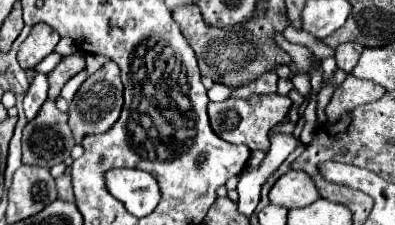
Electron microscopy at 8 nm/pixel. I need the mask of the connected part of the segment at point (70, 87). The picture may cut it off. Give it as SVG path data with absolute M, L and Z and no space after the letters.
M82 70L82 74L78 74L78 76L72 76L66 84L64 84L64 88L62 88L62 98L66 98L66 100L70 100L74 94L76 94L76 90L80 88L80 84L84 82L88 78L88 74Z

